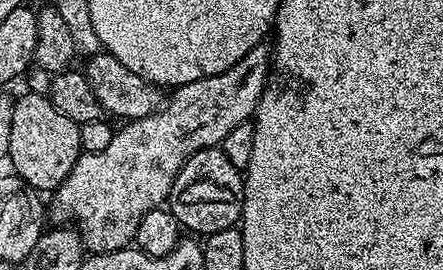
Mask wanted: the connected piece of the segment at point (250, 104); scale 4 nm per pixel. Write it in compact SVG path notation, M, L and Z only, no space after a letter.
M260 43L246 54L230 70L222 74L210 74L210 78L198 78L198 82L186 82L171 89L172 96L161 103L160 109L146 118L127 121L112 133L110 142L98 154L81 152L74 162L67 178L61 182L51 197L50 208L56 211L57 221L71 222L80 234L80 242L89 253L113 252L129 247L136 239L138 222L150 214L150 210L161 207L167 201L178 170L198 150L215 148L223 145L226 134L234 126L251 121L258 102L264 93L264 87L270 83L270 48L267 43Z

